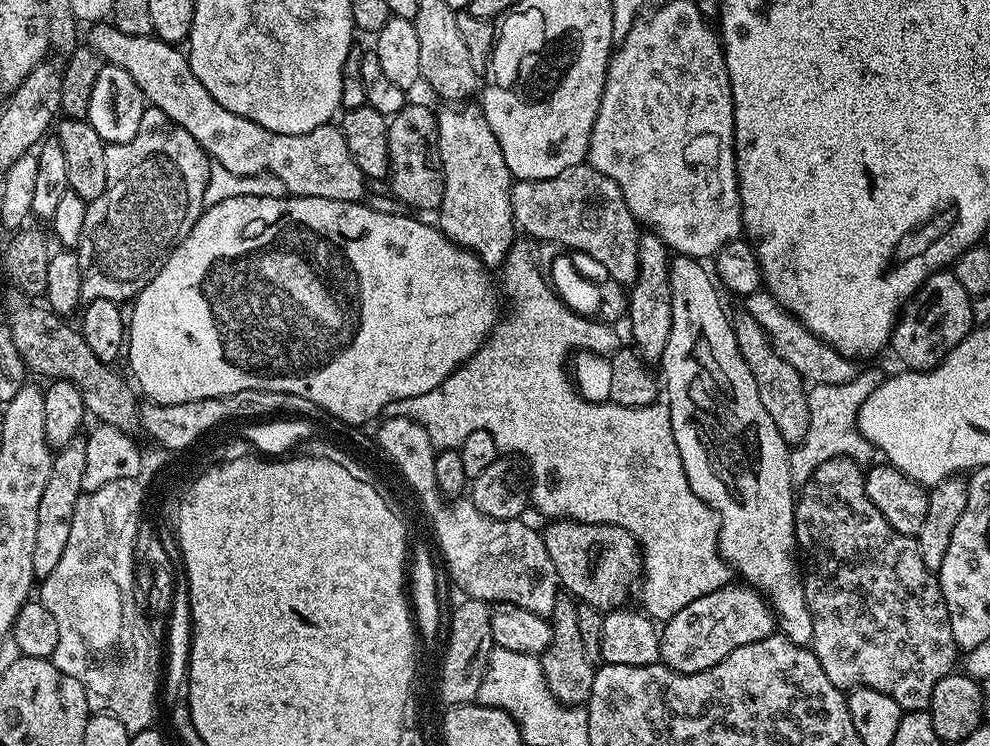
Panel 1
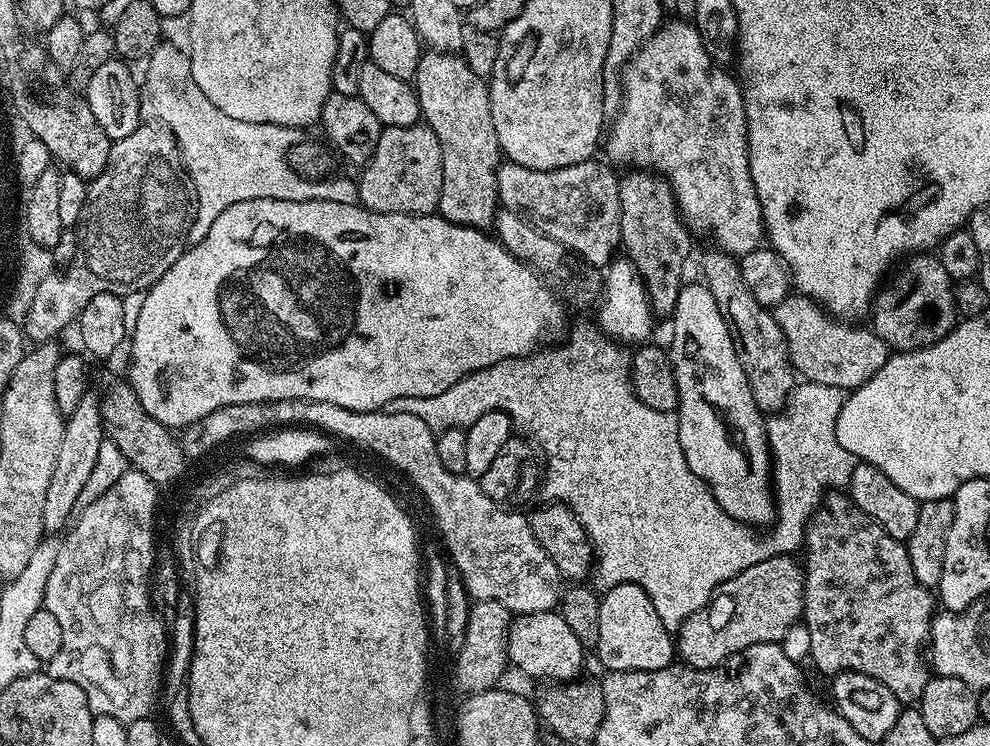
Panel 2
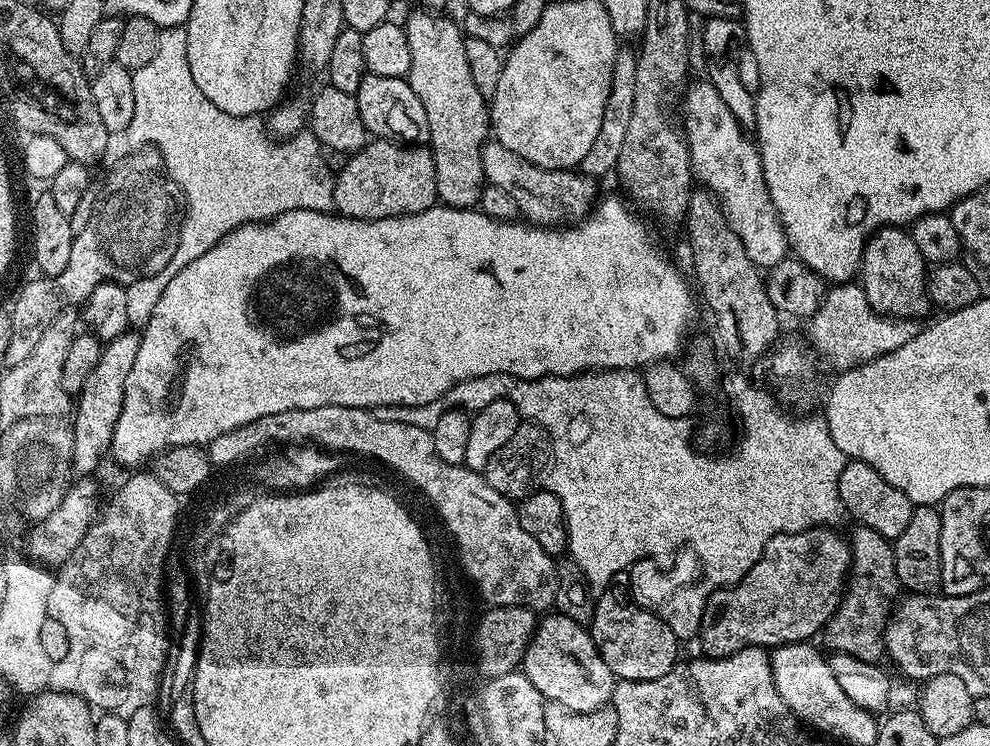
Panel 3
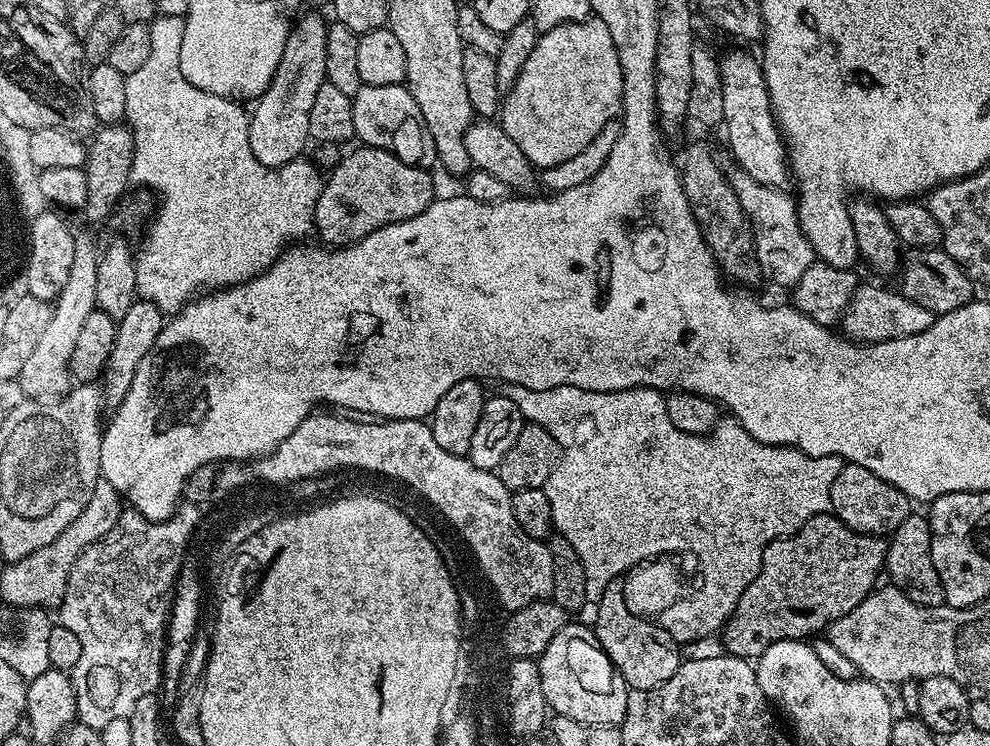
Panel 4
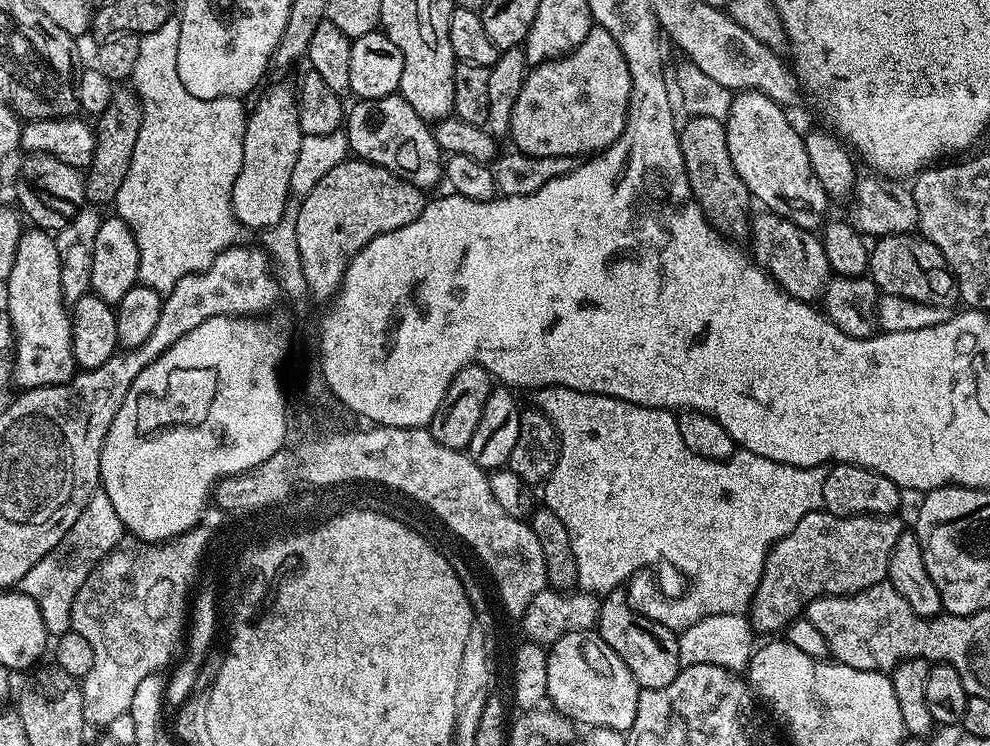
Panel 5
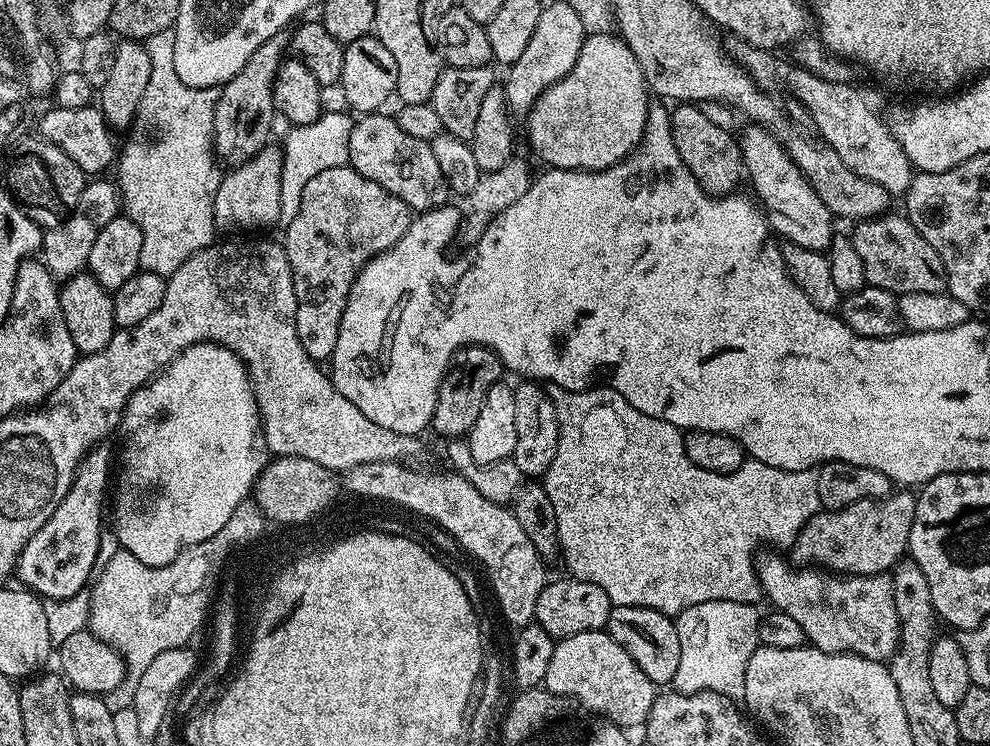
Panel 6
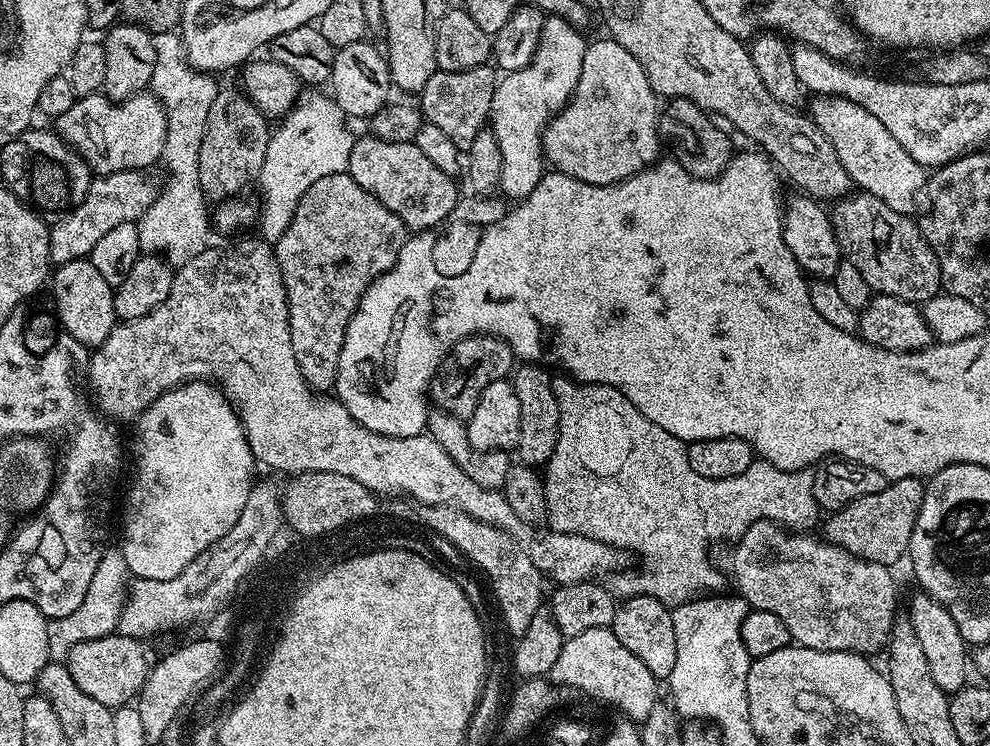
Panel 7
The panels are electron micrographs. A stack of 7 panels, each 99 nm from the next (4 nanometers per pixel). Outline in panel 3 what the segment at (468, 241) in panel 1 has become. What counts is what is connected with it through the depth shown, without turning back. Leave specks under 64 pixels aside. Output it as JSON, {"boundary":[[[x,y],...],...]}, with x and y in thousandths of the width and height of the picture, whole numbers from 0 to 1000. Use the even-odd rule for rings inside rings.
{"boundary":[[[436,13],[419,15],[413,19],[412,27],[407,28],[410,56],[414,56],[414,94],[410,106],[418,126],[422,126],[426,147],[430,147],[430,164],[434,169],[432,193],[440,229],[440,260],[445,275],[480,280],[485,272],[486,253],[491,247],[487,228],[487,201],[495,182],[495,139],[479,115],[479,105],[475,105],[466,34]]]}

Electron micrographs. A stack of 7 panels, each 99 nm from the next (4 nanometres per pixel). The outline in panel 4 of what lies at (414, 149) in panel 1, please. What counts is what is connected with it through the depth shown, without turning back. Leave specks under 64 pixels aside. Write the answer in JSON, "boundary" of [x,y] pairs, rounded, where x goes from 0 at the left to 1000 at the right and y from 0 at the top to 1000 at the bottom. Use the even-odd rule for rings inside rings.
{"boundary":[[[360,196],[353,209],[344,208],[338,225],[330,232],[319,277],[318,315],[323,315],[328,328],[346,330],[386,303],[426,287],[442,263],[436,233],[433,227],[414,223],[385,198]]]}

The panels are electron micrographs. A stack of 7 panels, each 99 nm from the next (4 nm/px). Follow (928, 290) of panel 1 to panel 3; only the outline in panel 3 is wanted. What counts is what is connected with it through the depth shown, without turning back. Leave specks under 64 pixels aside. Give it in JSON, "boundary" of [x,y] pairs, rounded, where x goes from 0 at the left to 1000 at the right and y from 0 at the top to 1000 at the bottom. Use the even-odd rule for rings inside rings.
{"boundary":[[[890,303],[877,318],[873,327],[873,339],[869,347],[867,379],[875,394],[875,405],[889,424],[899,424],[903,429],[924,429],[933,426],[939,414],[937,374],[939,359],[931,346],[927,330],[923,330],[920,310],[909,303]]]}

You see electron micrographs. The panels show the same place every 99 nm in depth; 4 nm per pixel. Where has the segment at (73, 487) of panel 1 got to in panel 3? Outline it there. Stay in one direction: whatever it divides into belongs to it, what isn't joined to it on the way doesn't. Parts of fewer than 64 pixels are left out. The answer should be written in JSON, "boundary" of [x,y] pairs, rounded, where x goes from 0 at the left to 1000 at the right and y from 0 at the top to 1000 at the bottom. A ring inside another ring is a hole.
{"boundary":[[[130,442],[119,453],[108,457],[101,468],[99,491],[91,496],[91,507],[87,507],[87,517],[83,517],[81,529],[75,536],[75,556],[71,563],[75,603],[73,605],[73,626],[78,634],[93,635],[100,625],[101,615],[108,613],[113,605],[115,571],[119,571],[119,560],[123,555],[123,539],[127,528],[127,507],[131,507],[131,491],[135,491],[135,480],[139,480],[141,445]]]}

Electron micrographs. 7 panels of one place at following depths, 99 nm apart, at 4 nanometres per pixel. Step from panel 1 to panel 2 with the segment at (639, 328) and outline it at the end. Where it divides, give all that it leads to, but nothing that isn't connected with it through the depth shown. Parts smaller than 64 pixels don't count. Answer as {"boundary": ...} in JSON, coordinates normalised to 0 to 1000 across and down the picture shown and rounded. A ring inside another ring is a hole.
{"boundary":[[[634,228],[631,236],[625,237],[626,253],[624,255],[624,271],[626,272],[626,326],[633,347],[638,350],[642,365],[651,377],[651,387],[655,395],[655,409],[659,413],[660,425],[678,425],[683,413],[685,394],[693,379],[691,358],[695,354],[695,342],[699,338],[700,312],[696,311],[694,300],[687,290],[687,277],[670,236],[658,228]]]}

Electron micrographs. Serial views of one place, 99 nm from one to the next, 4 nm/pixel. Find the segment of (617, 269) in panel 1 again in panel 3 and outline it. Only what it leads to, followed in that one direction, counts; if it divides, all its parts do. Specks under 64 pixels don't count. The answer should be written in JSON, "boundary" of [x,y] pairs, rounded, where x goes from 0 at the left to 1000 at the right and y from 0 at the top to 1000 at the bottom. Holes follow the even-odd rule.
{"boundary":[[[499,185],[494,186],[487,201],[487,228],[494,248],[519,265],[524,288],[532,299],[547,306],[577,303],[595,288],[604,268],[603,243],[599,237],[591,236],[585,228],[539,223],[531,217],[531,212],[523,212],[519,201],[511,201],[511,196]]]}

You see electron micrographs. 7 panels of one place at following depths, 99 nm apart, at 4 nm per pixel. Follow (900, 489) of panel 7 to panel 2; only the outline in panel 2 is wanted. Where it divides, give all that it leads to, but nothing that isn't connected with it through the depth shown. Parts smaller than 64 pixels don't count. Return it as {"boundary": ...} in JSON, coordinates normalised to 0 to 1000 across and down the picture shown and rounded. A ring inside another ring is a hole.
{"boundary":[[[800,743],[779,745],[762,759],[758,764],[749,764],[741,775],[729,780],[723,788],[715,811],[693,828],[693,834],[682,849],[681,869],[686,883],[697,895],[724,895],[741,877],[754,871],[754,866],[763,863],[787,863],[792,857],[794,845],[802,839],[812,823],[812,768],[809,752]]]}

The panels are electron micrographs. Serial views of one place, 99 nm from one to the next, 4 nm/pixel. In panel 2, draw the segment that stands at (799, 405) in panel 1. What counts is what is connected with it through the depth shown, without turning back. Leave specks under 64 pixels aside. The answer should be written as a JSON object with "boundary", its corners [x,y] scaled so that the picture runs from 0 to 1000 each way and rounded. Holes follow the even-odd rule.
{"boundary":[[[718,336],[711,343],[709,379],[715,385],[717,394],[721,394],[725,416],[729,416],[729,426],[733,426],[745,485],[749,485],[749,496],[762,528],[762,539],[768,546],[769,554],[786,552],[795,542],[800,521],[806,513],[806,500],[800,492],[794,464],[794,448],[790,437],[782,432],[779,417],[771,413],[766,399],[762,399],[758,383],[754,383],[746,347],[736,338]]]}

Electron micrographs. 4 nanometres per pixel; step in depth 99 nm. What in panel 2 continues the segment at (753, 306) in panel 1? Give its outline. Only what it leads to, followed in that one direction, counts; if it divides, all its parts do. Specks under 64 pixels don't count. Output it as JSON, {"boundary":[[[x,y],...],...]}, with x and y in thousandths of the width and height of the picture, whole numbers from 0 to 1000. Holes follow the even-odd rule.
{"boundary":[[[797,394],[786,410],[779,414],[782,432],[794,448],[798,485],[805,500],[817,515],[860,523],[869,520],[891,491],[895,491],[899,468],[880,438],[868,440],[868,433],[849,429],[834,417],[829,408],[811,394]]]}

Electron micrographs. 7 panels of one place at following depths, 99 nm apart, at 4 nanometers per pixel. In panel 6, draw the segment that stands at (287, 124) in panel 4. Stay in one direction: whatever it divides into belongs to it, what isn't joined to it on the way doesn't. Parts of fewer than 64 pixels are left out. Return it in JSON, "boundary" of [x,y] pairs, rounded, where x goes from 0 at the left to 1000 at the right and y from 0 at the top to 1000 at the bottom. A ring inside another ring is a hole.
{"boundary":[[[272,193],[246,220],[229,229],[222,241],[217,260],[216,290],[221,310],[257,308],[279,300],[284,287],[284,228],[287,216],[286,200]]]}

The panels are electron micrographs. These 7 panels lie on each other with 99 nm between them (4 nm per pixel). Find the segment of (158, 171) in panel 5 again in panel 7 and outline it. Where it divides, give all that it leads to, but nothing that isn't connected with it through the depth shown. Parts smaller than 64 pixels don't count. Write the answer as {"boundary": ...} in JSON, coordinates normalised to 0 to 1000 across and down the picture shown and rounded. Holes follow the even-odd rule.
{"boundary":[[[177,42],[159,43],[156,56],[156,99],[152,114],[153,127],[166,141],[170,160],[170,178],[165,218],[170,218],[170,243],[161,253],[155,272],[145,283],[137,300],[142,339],[161,343],[171,357],[192,351],[204,334],[211,331],[212,273],[202,252],[200,201],[208,174],[208,158],[216,131],[223,121],[217,101],[200,97],[186,74],[185,52]]]}

